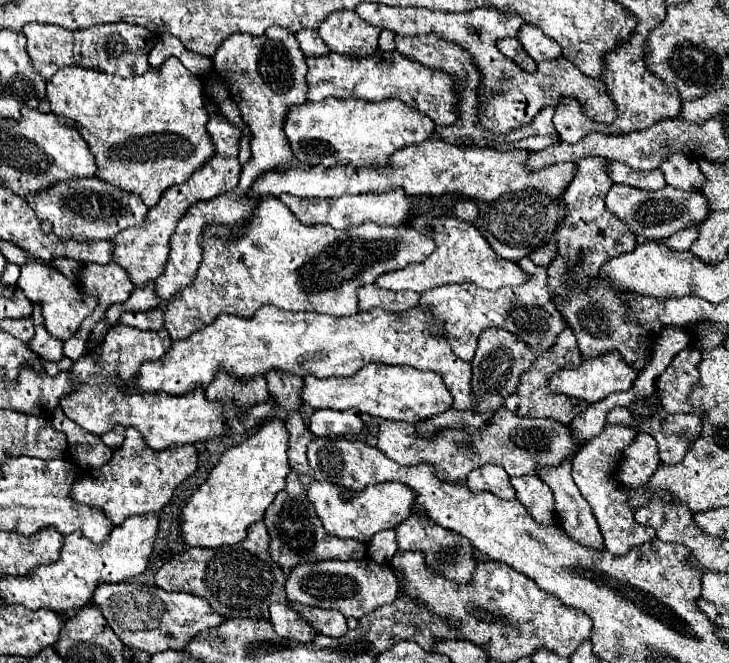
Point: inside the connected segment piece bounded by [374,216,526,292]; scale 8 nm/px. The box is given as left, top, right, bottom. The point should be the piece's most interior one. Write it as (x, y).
(462, 254)

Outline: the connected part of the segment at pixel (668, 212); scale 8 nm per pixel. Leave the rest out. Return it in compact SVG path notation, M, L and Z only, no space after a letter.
M614 184L606 194L606 208L622 220L638 240L662 240L692 222L702 222L708 214L708 202L702 192L684 192L672 186L662 190L638 190L626 184Z

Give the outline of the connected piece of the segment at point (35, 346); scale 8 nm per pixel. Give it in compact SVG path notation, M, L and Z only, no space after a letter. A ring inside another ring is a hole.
M34 304L34 312L32 312L32 318L34 318L34 328L36 328L36 334L34 338L28 342L28 348L32 352L36 352L40 358L44 360L60 360L62 358L62 342L56 340L54 336L48 334L48 330L44 328L44 316L42 316L42 308L40 304Z

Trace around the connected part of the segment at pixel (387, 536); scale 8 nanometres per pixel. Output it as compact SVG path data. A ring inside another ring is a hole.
M384 530L376 534L368 544L368 556L378 562L390 562L396 552L398 552L398 546L396 546L394 530Z

